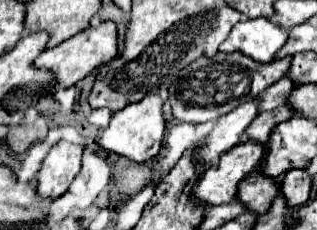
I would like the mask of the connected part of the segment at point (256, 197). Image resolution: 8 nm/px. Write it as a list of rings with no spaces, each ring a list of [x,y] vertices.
[[[254,169],[244,183],[240,183],[240,191],[238,191],[238,199],[244,201],[248,205],[250,211],[254,213],[264,213],[272,207],[274,199],[280,193],[280,183],[276,179],[268,179],[268,175],[260,173],[258,169]]]

